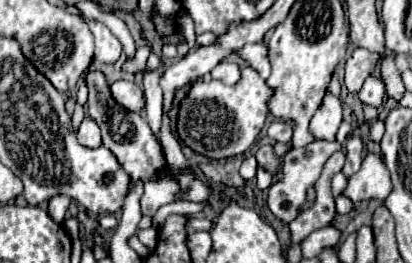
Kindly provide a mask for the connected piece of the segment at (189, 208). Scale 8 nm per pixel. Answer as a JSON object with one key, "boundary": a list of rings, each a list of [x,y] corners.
{"boundary":[[[172,201],[172,203],[168,203],[168,205],[164,205],[164,207],[160,207],[160,209],[156,211],[156,215],[152,217],[152,227],[154,227],[154,229],[160,229],[160,227],[164,225],[166,217],[170,217],[170,215],[194,215],[194,213],[198,213],[198,211],[202,211],[202,209],[204,209],[204,203]]]}

